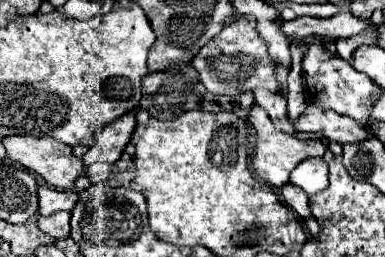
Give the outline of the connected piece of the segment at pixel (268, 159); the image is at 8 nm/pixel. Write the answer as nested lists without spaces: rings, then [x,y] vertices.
[[[253,105],[247,121],[251,123],[251,127],[255,129],[255,147],[253,147],[253,157],[251,157],[251,167],[255,171],[255,175],[259,179],[263,179],[265,183],[269,183],[271,187],[283,187],[289,181],[289,173],[297,167],[297,163],[301,163],[303,159],[309,157],[323,157],[325,153],[325,145],[319,139],[299,139],[287,133],[281,133],[273,127],[269,115],[265,113],[263,107]]]

